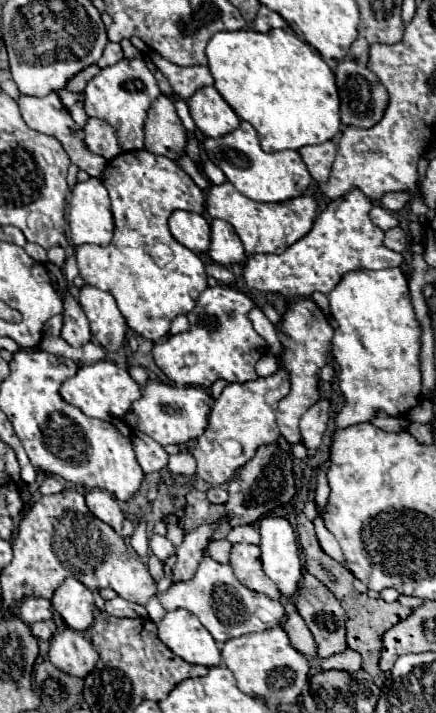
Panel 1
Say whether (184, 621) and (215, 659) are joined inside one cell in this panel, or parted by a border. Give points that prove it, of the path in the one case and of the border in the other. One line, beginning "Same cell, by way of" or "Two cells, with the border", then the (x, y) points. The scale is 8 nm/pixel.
Same cell, by way of (197, 647)

